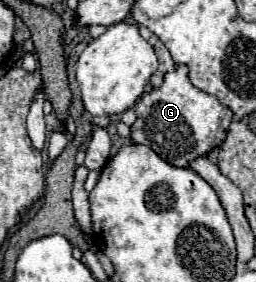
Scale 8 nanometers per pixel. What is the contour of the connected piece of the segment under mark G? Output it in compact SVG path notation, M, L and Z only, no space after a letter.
M177 66L175 72L165 74L165 82L157 90L143 94L133 110L137 114L137 120L131 126L131 140L135 144L149 146L151 150L155 150L155 154L159 158L163 158L171 166L179 166L179 168L189 168L191 160L195 160L199 156L207 156L213 148L220 147L225 141L231 118L233 118L233 112L227 106L223 106L217 96L211 96L211 94L195 88L189 82L189 68L185 68L185 66Z

